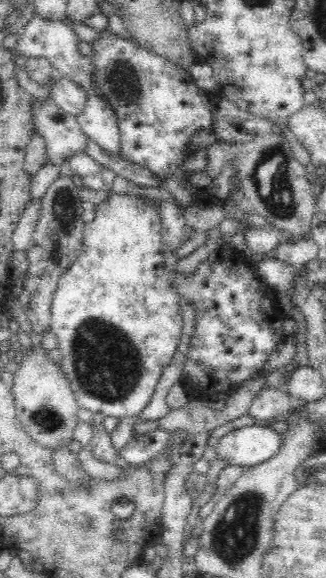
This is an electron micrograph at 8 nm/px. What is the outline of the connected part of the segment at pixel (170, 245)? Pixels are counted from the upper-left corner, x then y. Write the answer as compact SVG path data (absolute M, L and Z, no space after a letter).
M158 200L160 216L163 220L162 245L164 249L176 252L180 245L187 243L193 231L183 218L184 210L167 201Z

